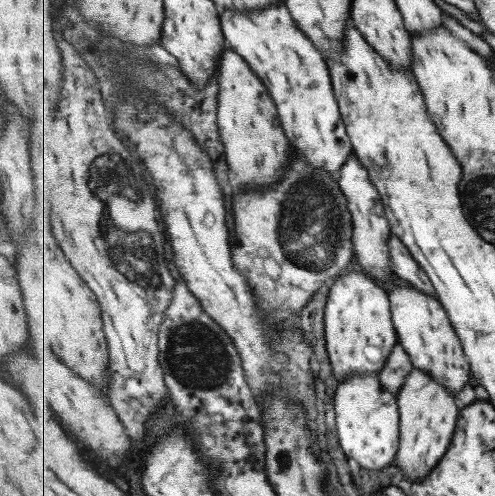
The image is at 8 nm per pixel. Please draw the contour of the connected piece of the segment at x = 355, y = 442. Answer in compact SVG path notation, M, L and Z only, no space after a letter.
M380 372L355 373L341 379L335 393L334 406L338 439L348 457L352 457L360 468L374 472L387 470L396 462L400 448L401 415L398 396L383 387Z

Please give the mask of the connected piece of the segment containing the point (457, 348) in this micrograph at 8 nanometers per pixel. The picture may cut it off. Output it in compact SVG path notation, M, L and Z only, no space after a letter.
M411 284L395 285L389 293L396 332L401 345L411 356L414 368L423 369L433 375L451 393L459 392L468 384L472 368L444 304L435 295L429 295Z

